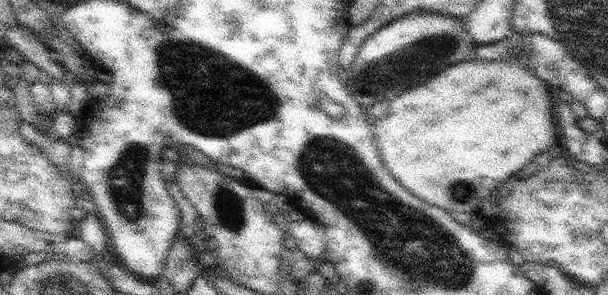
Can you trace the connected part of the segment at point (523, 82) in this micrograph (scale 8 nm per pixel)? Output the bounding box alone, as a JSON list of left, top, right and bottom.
[375,43,558,215]

